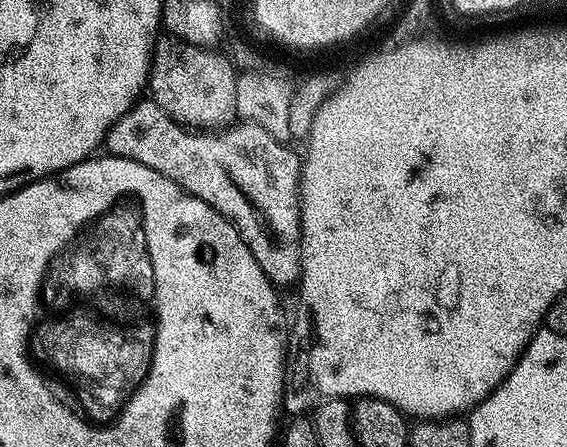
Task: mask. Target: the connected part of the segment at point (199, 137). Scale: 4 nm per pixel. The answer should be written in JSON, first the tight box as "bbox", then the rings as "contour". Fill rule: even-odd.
{"bbox":[104,98,303,285],"contour":[[[152,98],[142,99],[134,104],[133,109],[126,116],[119,118],[119,122],[113,125],[111,131],[105,135],[104,147],[107,149],[108,155],[122,156],[128,160],[139,162],[143,166],[163,174],[163,178],[175,182],[184,192],[189,192],[195,198],[207,202],[207,206],[211,206],[211,210],[215,210],[227,222],[231,222],[231,226],[235,226],[239,238],[243,238],[243,242],[251,250],[251,254],[255,254],[255,262],[259,262],[263,274],[267,274],[267,278],[273,285],[296,285],[299,280],[299,216],[289,216],[287,214],[289,208],[285,208],[285,198],[283,198],[283,192],[279,190],[281,186],[285,186],[283,180],[279,180],[279,178],[277,180],[275,178],[257,180],[259,204],[253,198],[247,198],[247,206],[245,206],[243,198],[239,196],[239,192],[231,184],[229,176],[225,174],[225,170],[227,170],[227,164],[225,164],[227,156],[225,154],[233,148],[255,148],[253,146],[255,140],[265,142],[265,158],[267,158],[267,168],[269,170],[277,170],[277,166],[283,162],[283,166],[287,166],[285,170],[287,170],[289,176],[299,176],[303,163],[302,157],[298,153],[296,156],[289,149],[291,147],[288,143],[276,141],[275,138],[267,134],[266,130],[259,126],[237,122],[216,134],[198,134],[196,131],[176,124]]]}

